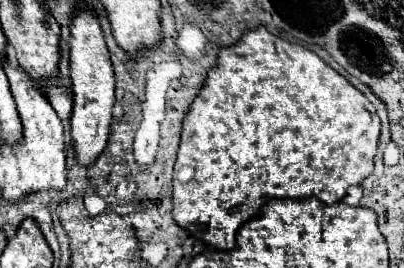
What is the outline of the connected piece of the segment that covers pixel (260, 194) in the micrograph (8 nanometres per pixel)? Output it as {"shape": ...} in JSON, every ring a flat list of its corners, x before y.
{"shape":[[265,26,247,30,237,40,237,44,223,46,219,50,217,64,209,70,203,88,199,90,189,112,185,114,183,130,181,130,181,144,179,144,175,174,173,174,173,218,181,228,185,228,197,240,217,250,229,250,235,246,237,230,249,218,256,216,261,207,273,198,281,200,281,198,311,198,313,196,325,204,335,204,343,200,349,186,361,184,373,172,373,156,375,156,377,142,379,142,379,130,381,130,381,122,379,122,379,116,375,114,373,104,357,88,353,88,341,74,329,68,317,54,313,54,311,50,299,44,291,44,287,40,273,36,271,32,265,30]]}

